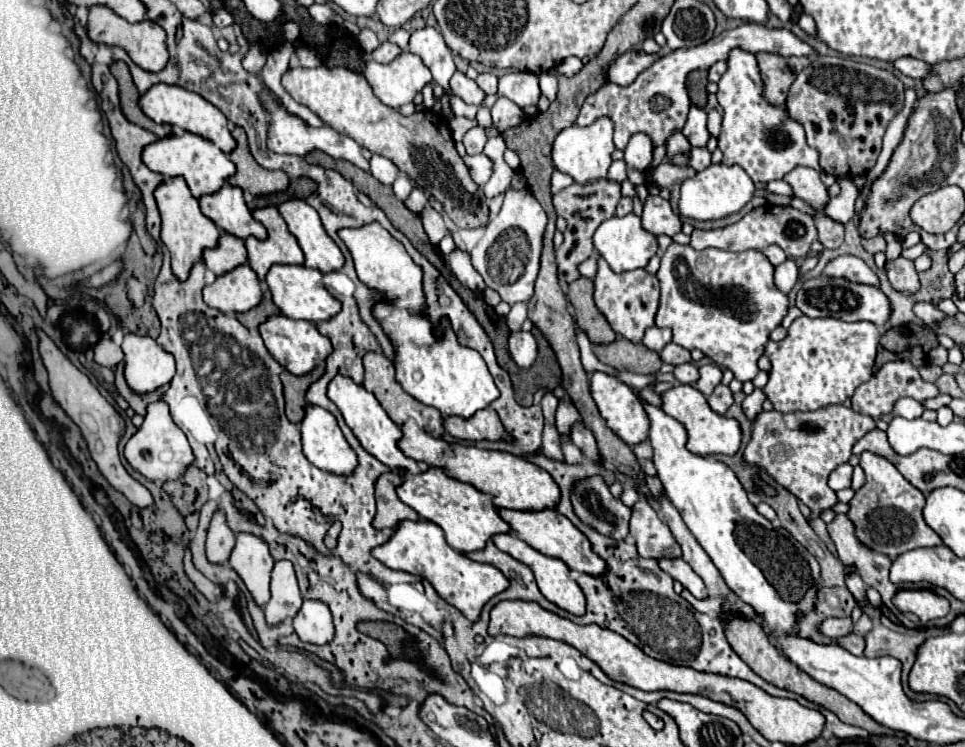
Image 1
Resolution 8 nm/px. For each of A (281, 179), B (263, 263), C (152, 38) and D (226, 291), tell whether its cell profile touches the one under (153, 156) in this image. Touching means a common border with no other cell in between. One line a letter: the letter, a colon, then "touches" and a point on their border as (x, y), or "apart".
A: touches (234, 166)
B: apart
C: apart
D: apart

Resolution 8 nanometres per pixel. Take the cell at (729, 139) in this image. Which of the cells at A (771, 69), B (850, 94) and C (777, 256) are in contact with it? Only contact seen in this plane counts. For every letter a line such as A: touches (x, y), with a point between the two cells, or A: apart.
A: touches (762, 85)
B: touches (805, 136)
C: apart

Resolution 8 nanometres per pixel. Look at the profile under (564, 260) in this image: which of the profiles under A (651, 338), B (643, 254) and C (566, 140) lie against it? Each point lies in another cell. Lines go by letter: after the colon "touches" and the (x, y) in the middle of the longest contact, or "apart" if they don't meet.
A: apart
B: touches (596, 229)
C: touches (590, 183)

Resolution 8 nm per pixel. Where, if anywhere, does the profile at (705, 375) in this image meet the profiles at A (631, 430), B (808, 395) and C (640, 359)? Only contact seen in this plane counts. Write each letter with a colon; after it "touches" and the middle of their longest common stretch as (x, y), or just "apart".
A: apart
B: apart
C: apart

